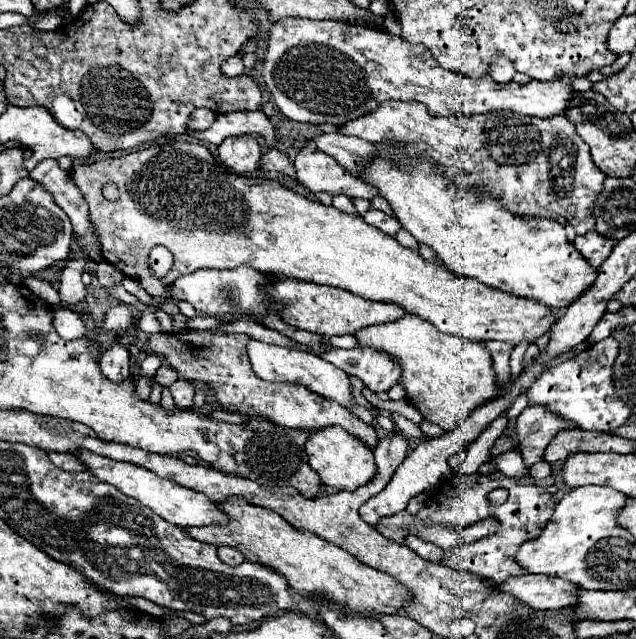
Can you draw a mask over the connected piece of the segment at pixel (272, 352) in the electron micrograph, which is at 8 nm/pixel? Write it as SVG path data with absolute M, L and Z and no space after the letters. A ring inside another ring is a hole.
M250 340L246 344L246 352L252 364L252 370L258 378L268 380L268 382L288 382L288 384L300 384L324 398L336 400L342 406L350 406L352 404L352 394L350 394L350 380L348 374L342 372L340 368L332 366L330 362L322 360L320 356L312 354L312 352L304 352L304 350L296 350L296 348L282 348L282 346L272 346L272 344L264 344L258 340Z

